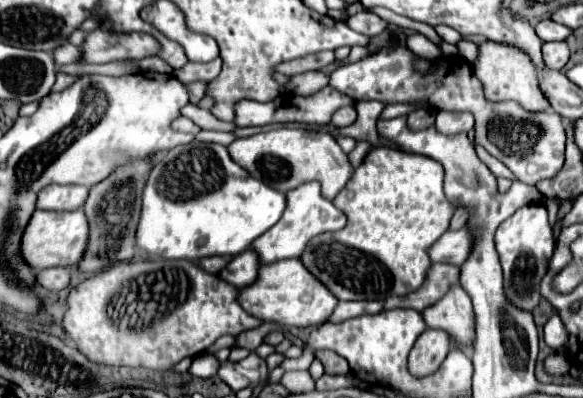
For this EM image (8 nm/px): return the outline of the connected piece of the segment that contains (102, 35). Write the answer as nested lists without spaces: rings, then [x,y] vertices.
[[[93,30],[87,34],[83,44],[83,62],[87,64],[105,64],[113,60],[141,60],[147,56],[157,56],[161,44],[145,32],[111,32],[111,30]]]

